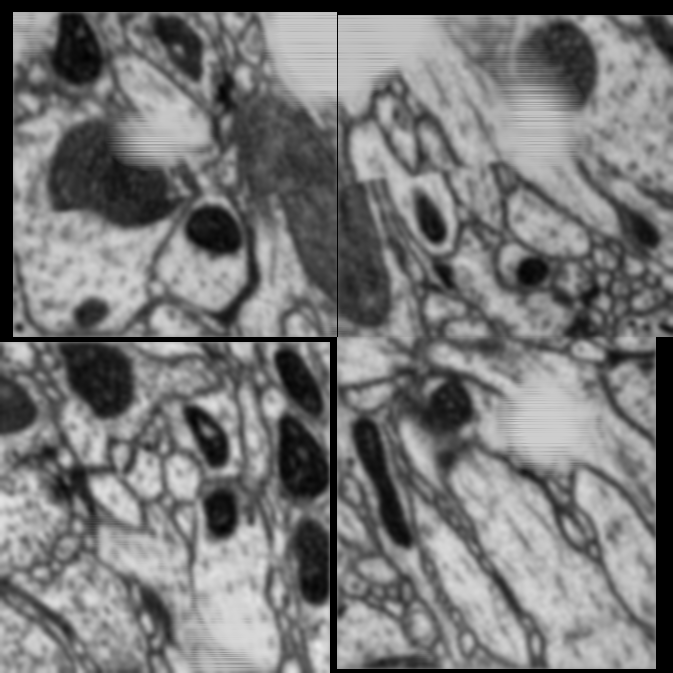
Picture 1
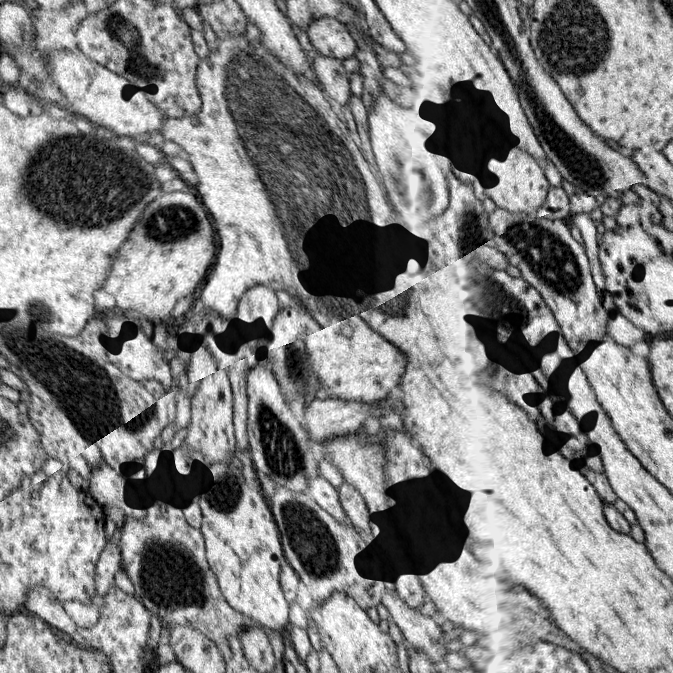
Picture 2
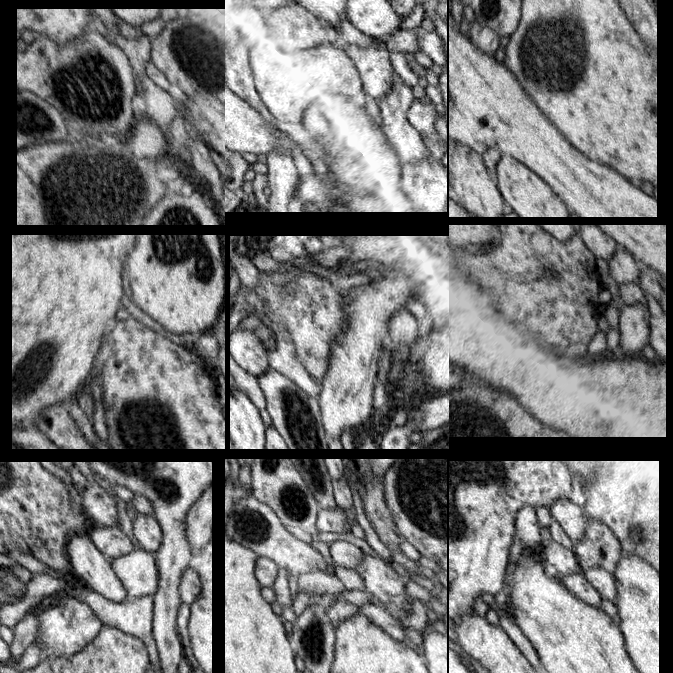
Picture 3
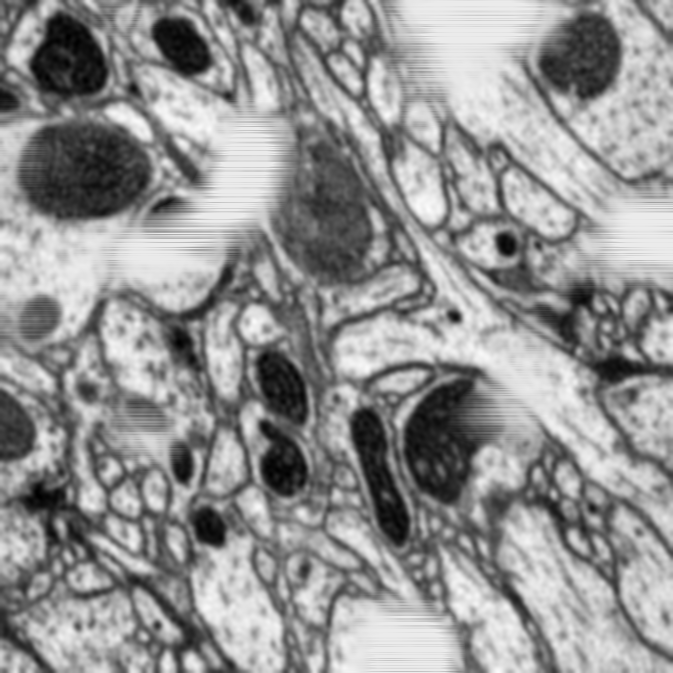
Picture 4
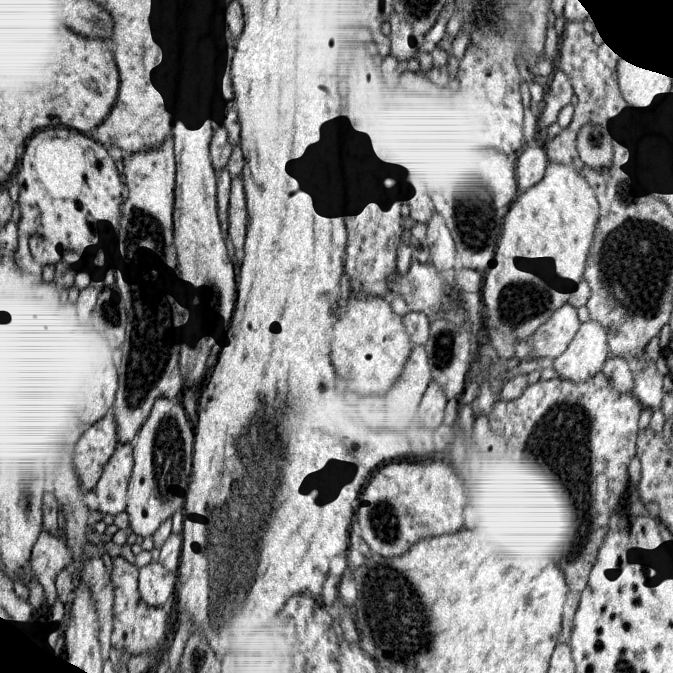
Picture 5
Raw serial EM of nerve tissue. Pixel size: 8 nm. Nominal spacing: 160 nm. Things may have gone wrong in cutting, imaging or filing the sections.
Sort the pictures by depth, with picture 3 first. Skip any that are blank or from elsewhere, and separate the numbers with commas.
3, 4, 1, 2, 5

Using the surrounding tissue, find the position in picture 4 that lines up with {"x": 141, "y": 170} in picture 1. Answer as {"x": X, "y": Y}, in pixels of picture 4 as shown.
{"x": 137, "y": 154}

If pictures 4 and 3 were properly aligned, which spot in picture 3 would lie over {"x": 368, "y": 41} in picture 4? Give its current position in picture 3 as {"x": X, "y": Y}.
{"x": 372, "y": 31}

